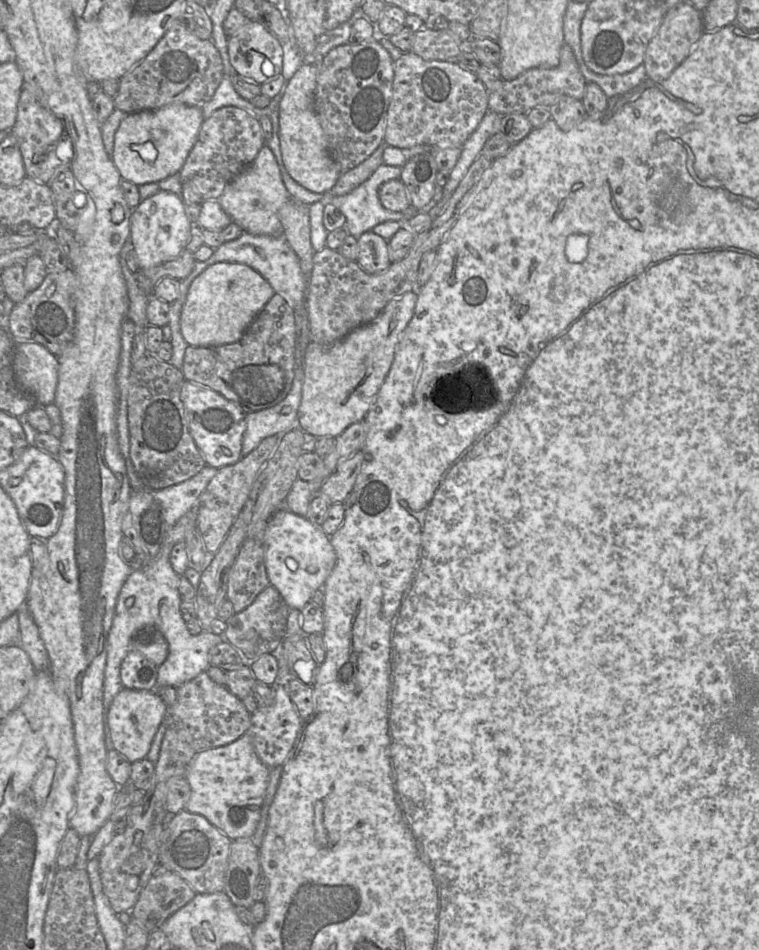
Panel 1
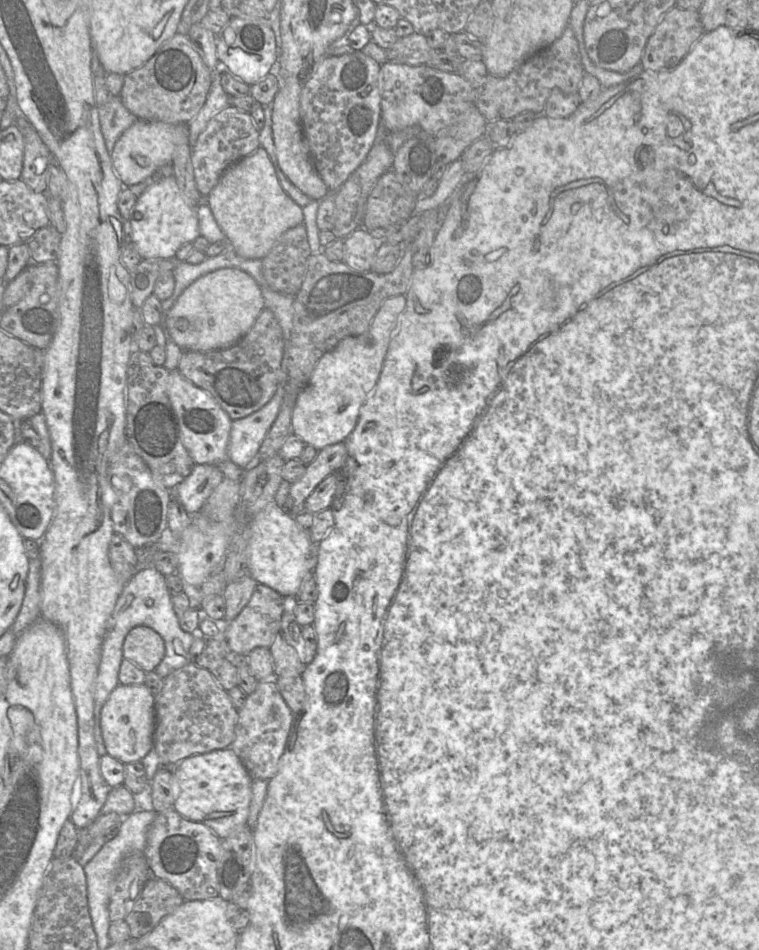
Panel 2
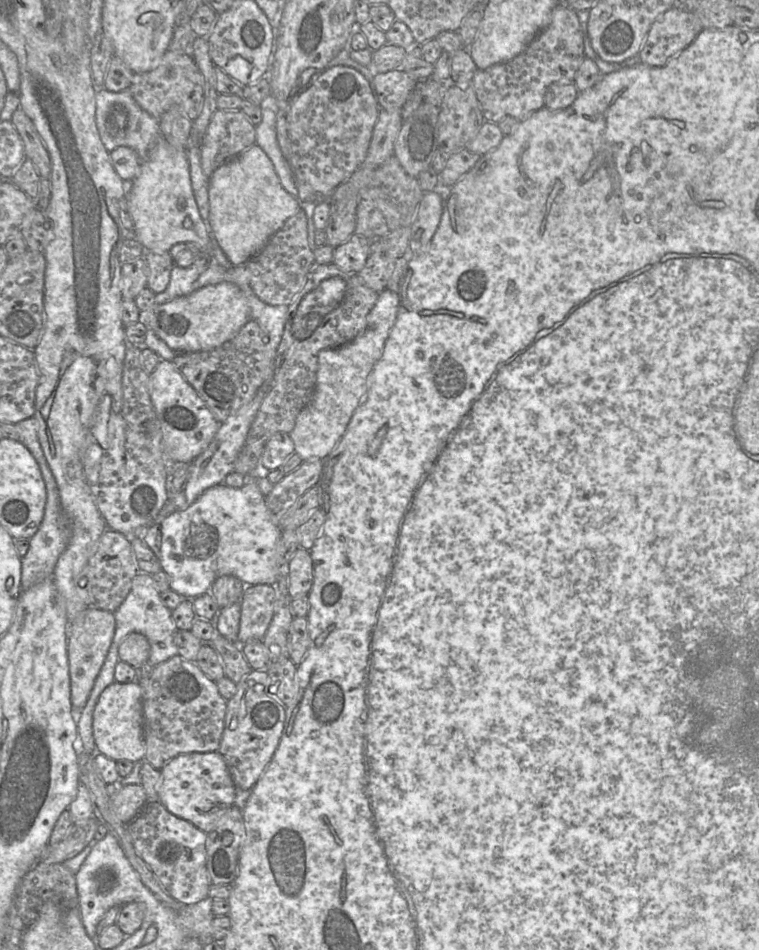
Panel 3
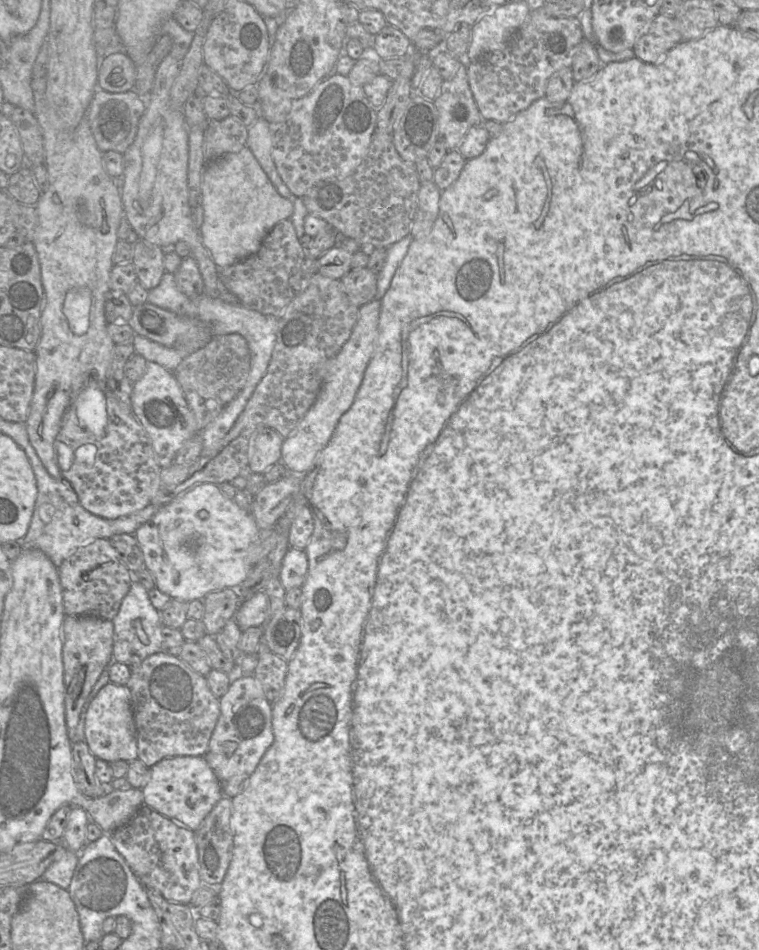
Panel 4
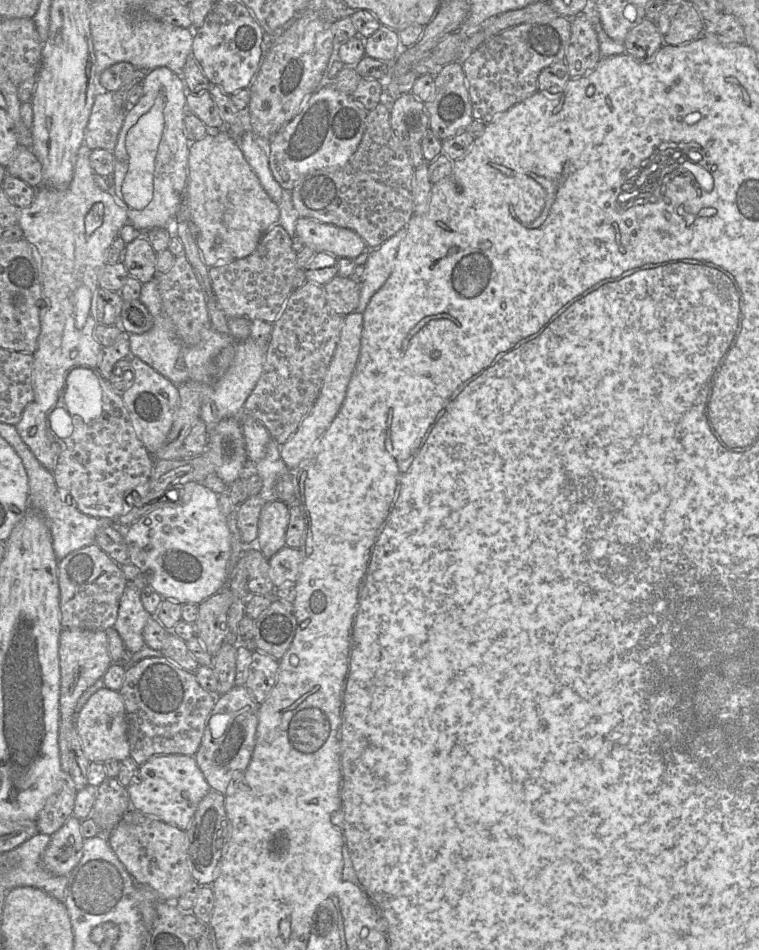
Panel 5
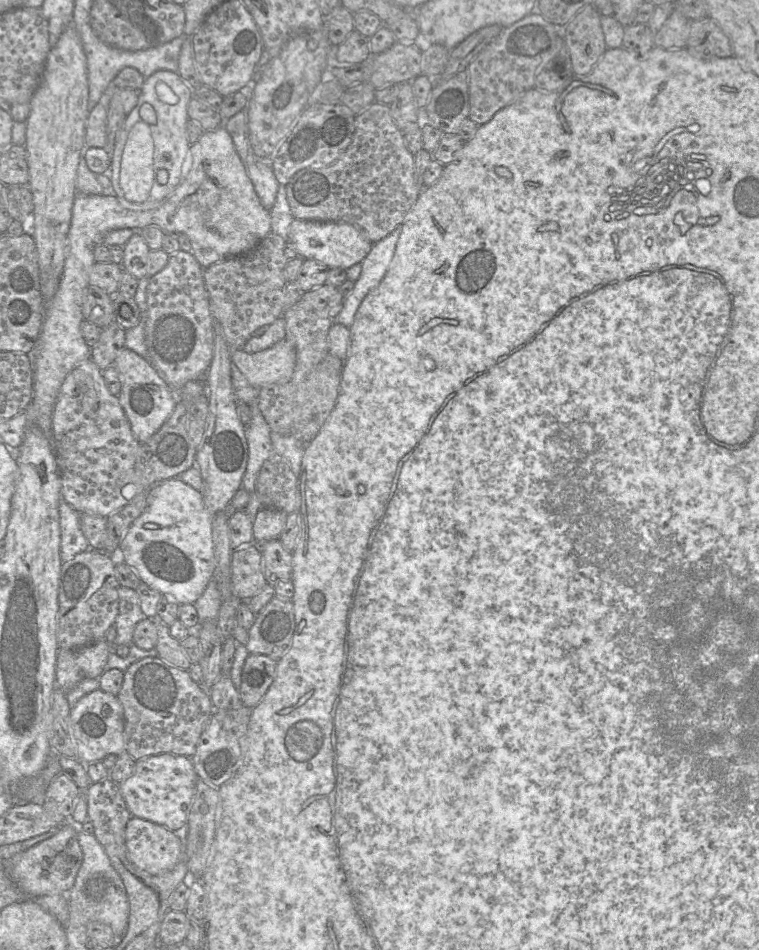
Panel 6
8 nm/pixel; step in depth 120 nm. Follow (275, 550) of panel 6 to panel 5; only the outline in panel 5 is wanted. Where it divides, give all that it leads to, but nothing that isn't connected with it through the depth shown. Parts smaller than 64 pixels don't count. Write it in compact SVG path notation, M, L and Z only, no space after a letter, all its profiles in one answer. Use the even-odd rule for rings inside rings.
M284 546L268 562L269 575L275 587L296 584L302 564L300 549Z

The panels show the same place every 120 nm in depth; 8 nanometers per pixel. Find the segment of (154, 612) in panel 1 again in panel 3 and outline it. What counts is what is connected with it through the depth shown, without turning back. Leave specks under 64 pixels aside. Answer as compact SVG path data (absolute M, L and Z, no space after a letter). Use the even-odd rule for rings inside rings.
M138 573L132 581L132 588L127 597L113 613L115 618L115 632L111 646L94 682L85 706L81 709L80 713L77 713L77 732L81 752L83 753L91 754L93 756L98 753L96 751L93 737L93 712L100 694L106 687L115 682L115 666L120 660L118 656L118 648L125 636L131 632L138 632L147 637L150 643L150 655L146 663L150 664L152 667L178 655L178 649L174 643L174 634L177 630L177 626L172 618L172 610L163 605L159 594L160 593L156 589L151 575Z

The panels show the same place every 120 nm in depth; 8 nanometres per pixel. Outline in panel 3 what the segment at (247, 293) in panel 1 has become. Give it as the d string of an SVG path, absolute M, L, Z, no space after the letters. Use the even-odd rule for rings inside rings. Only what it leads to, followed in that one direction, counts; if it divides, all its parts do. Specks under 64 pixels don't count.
M221 282L140 311L138 322L153 330L173 351L181 353L215 349L231 340L249 320L250 307L244 292L231 282Z

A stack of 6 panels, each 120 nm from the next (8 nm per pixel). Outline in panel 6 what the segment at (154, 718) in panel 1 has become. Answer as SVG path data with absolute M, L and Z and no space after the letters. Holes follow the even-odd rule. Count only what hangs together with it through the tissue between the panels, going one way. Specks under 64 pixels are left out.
M96 689L82 697L70 713L78 759L84 765L102 761L107 755L125 752L124 711L117 696Z

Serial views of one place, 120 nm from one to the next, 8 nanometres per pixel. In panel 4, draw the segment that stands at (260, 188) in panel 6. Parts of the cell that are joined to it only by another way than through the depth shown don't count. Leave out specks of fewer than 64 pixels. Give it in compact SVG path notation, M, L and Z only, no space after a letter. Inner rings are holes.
M258 116L248 127L246 146L252 151L278 193L293 202L296 196L291 193L289 188L282 181L272 158L272 125L262 116Z

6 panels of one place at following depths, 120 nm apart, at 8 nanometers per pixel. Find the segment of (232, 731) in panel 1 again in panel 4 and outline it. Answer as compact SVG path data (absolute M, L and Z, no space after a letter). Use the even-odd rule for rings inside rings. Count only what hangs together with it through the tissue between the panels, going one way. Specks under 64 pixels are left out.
M160 651L142 660L126 686L131 693L137 755L148 768L167 757L205 755L220 704L204 675L194 671L178 655Z

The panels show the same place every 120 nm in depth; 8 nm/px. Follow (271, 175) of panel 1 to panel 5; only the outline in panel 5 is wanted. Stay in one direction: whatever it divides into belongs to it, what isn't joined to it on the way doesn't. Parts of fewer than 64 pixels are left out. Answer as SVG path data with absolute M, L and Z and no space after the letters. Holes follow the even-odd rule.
M208 129L208 133L189 146L188 176L184 199L192 221L199 228L196 240L202 259L209 268L252 254L264 234L279 224L280 211L263 189L228 130Z

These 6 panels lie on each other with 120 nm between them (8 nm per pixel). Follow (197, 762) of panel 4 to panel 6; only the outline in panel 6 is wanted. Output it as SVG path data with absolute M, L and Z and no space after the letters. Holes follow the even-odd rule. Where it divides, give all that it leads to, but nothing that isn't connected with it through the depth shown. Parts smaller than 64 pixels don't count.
M159 754L136 761L132 775L119 788L132 817L182 832L187 825L197 780L191 757Z

